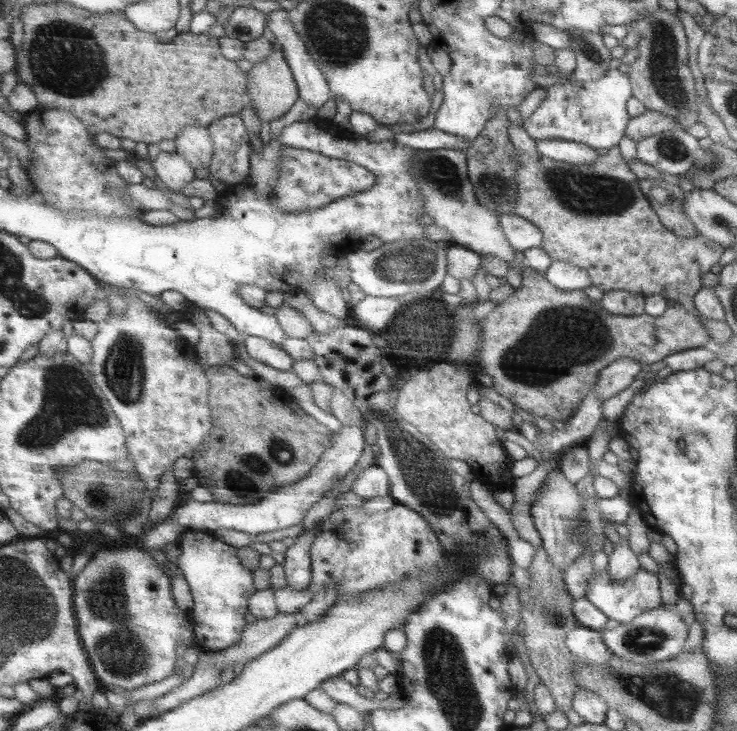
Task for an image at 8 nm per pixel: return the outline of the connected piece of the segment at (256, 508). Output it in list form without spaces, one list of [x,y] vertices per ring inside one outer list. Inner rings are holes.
[[[343,426],[338,433],[333,435],[333,444],[321,460],[314,466],[307,478],[293,482],[291,486],[281,486],[279,490],[267,494],[261,502],[256,503],[225,503],[221,500],[213,502],[197,502],[187,498],[175,510],[177,522],[187,529],[213,532],[219,528],[228,528],[233,531],[244,532],[249,536],[275,532],[291,526],[299,526],[307,514],[307,510],[319,502],[327,490],[331,490],[337,479],[342,479],[345,474],[355,468],[359,458],[365,450],[365,429],[362,426]]]

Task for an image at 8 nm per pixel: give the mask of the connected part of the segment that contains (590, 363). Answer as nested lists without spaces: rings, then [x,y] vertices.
[[[527,267],[523,272],[521,286],[479,324],[482,328],[480,362],[484,373],[492,377],[493,386],[525,413],[544,417],[551,423],[554,420],[565,423],[572,417],[583,401],[583,396],[593,388],[598,372],[615,360],[629,358],[645,367],[668,355],[711,345],[701,322],[676,303],[667,303],[666,310],[657,317],[647,314],[610,314],[600,307],[599,302],[591,301],[584,290],[558,290],[540,272]]]

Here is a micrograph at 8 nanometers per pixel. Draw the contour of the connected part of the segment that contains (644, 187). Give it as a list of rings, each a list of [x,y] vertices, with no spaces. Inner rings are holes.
[[[663,178],[654,179],[639,179],[639,190],[644,194],[644,197],[649,201],[651,208],[658,216],[661,225],[667,230],[675,233],[677,237],[693,237],[697,235],[697,230],[693,226],[693,222],[685,216],[683,212],[683,197],[685,192],[676,184],[669,184]],[[653,186],[659,186],[665,190],[667,200],[660,204],[650,194]]]

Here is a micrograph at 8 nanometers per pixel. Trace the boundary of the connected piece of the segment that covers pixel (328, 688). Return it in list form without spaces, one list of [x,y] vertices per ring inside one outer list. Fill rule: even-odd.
[[[343,675],[329,678],[329,680],[321,684],[321,687],[338,703],[351,705],[362,713],[365,711],[374,712],[377,709],[389,710],[394,705],[399,707],[399,704],[406,704],[406,699],[400,697],[397,700],[392,695],[384,700],[365,698],[365,696],[361,696],[361,693],[359,694],[355,685],[351,684]]]

